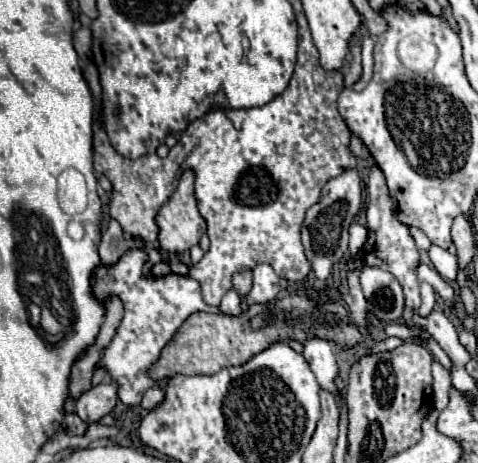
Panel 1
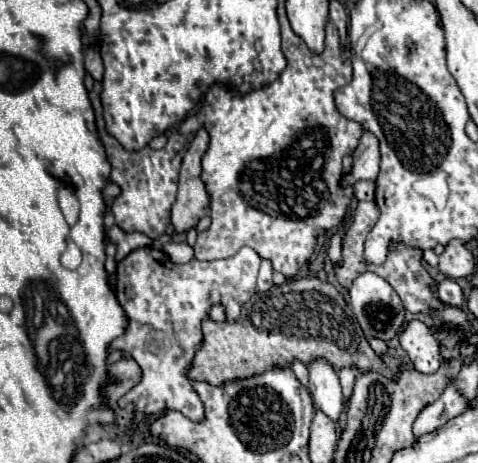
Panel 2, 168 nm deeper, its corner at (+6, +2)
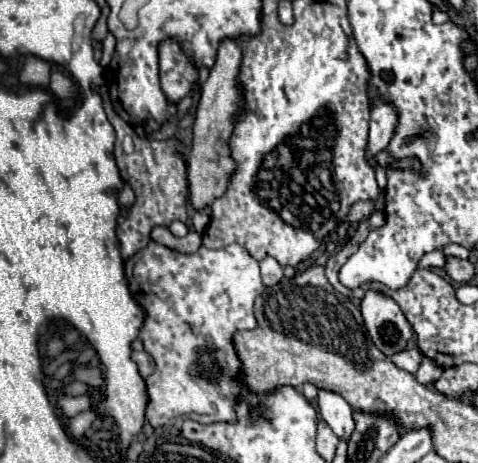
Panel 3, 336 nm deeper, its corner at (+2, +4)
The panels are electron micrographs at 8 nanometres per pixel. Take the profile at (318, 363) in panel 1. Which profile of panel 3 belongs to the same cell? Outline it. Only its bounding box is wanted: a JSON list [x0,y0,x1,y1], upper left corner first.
[318,389,354,439]

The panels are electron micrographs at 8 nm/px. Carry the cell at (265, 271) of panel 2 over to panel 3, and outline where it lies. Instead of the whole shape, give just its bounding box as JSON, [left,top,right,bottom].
[260,257,284,287]

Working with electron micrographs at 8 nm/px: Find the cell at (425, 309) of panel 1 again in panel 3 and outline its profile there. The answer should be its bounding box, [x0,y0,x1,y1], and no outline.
[414,355,442,385]

